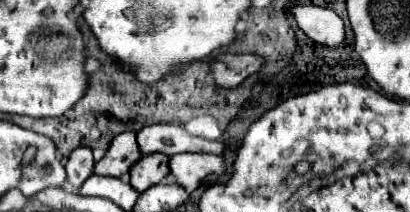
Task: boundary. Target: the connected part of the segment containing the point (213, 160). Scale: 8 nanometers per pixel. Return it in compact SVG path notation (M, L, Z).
M176 154L170 158L170 172L178 184L194 192L202 184L220 182L226 174L224 158L214 154Z

